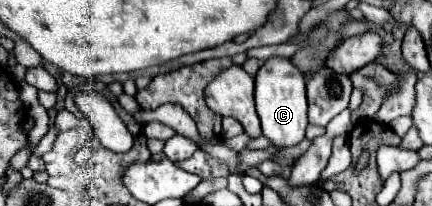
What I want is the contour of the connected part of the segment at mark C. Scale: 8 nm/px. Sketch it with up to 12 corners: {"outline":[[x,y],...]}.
{"outline":[[273,56],[255,76],[263,136],[305,138],[305,76]]}

